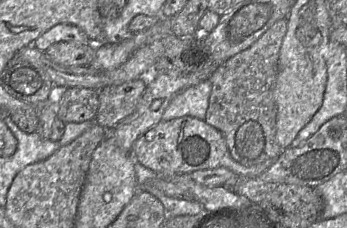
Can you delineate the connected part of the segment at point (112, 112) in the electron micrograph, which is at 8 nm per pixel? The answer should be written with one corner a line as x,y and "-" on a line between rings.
133,80
99,90
99,108
94,122
106,131
113,129
136,109
147,87
143,80

